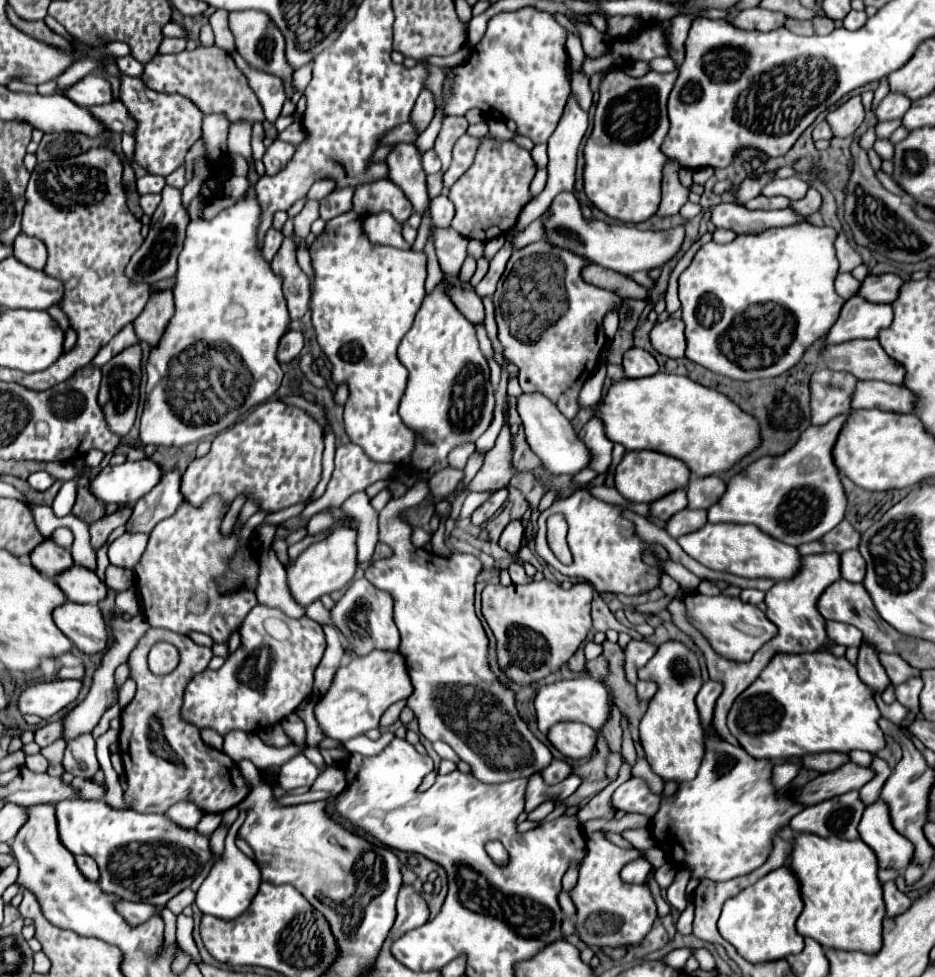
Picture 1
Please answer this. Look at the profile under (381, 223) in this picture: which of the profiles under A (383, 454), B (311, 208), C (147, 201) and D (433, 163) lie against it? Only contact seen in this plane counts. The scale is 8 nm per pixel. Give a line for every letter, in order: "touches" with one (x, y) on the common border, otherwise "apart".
A: touches (380, 243)
B: apart
C: apart
D: apart

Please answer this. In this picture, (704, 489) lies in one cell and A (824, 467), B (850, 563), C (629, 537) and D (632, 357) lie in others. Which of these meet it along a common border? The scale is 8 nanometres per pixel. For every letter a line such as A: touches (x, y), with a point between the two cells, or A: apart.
A: touches (719, 497)
B: apart
C: apart
D: apart

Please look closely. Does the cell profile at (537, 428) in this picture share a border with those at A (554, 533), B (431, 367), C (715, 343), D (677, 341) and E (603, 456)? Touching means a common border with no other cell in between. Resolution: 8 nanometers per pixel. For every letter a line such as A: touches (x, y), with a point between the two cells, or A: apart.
A: apart
B: apart
C: apart
D: apart
E: touches (586, 448)

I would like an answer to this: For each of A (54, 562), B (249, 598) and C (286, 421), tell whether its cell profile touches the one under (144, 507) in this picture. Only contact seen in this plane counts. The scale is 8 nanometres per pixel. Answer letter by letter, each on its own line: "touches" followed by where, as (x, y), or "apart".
A: apart
B: touches (165, 519)
C: touches (179, 488)

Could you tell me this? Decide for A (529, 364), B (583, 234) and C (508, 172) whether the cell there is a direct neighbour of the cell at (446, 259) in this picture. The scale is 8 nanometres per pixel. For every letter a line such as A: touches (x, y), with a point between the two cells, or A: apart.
A: apart
B: apart
C: touches (459, 233)

